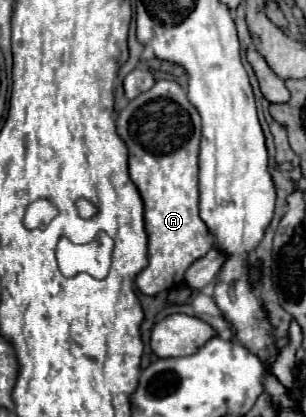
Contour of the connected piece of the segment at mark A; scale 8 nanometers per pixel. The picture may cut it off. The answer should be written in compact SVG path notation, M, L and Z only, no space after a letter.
M169 79L157 81L151 91L135 97L117 117L117 133L129 147L129 175L145 203L145 229L149 235L149 265L137 275L137 287L143 295L157 295L183 281L187 267L203 257L213 245L213 233L199 217L199 185L197 157L201 139L201 117L189 103L187 91Z

